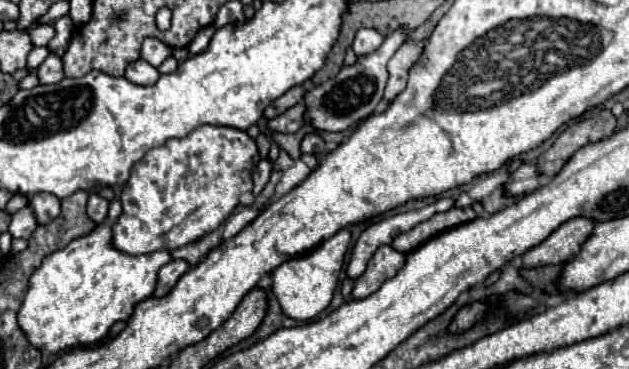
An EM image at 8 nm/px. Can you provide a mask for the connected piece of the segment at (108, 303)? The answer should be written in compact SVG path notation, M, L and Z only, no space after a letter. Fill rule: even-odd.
M111 201L107 219L87 237L77 237L67 247L49 253L29 279L29 291L19 311L19 327L39 351L59 353L77 345L101 341L113 323L127 321L135 303L153 295L159 269L171 261L171 253L131 257L111 245L111 229L119 219L121 203Z

